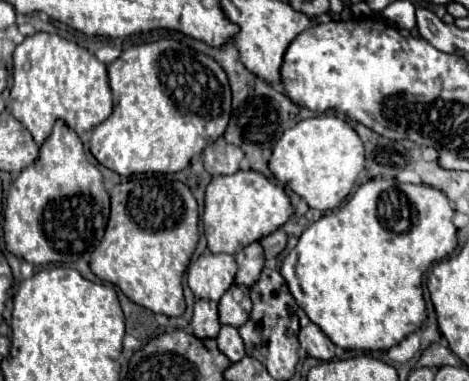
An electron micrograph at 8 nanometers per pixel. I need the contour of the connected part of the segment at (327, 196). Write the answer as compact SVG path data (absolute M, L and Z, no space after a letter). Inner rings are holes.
M319 115L303 119L283 133L273 147L269 171L283 185L297 193L311 209L337 209L353 189L359 171L365 165L365 149L359 135L337 115Z

